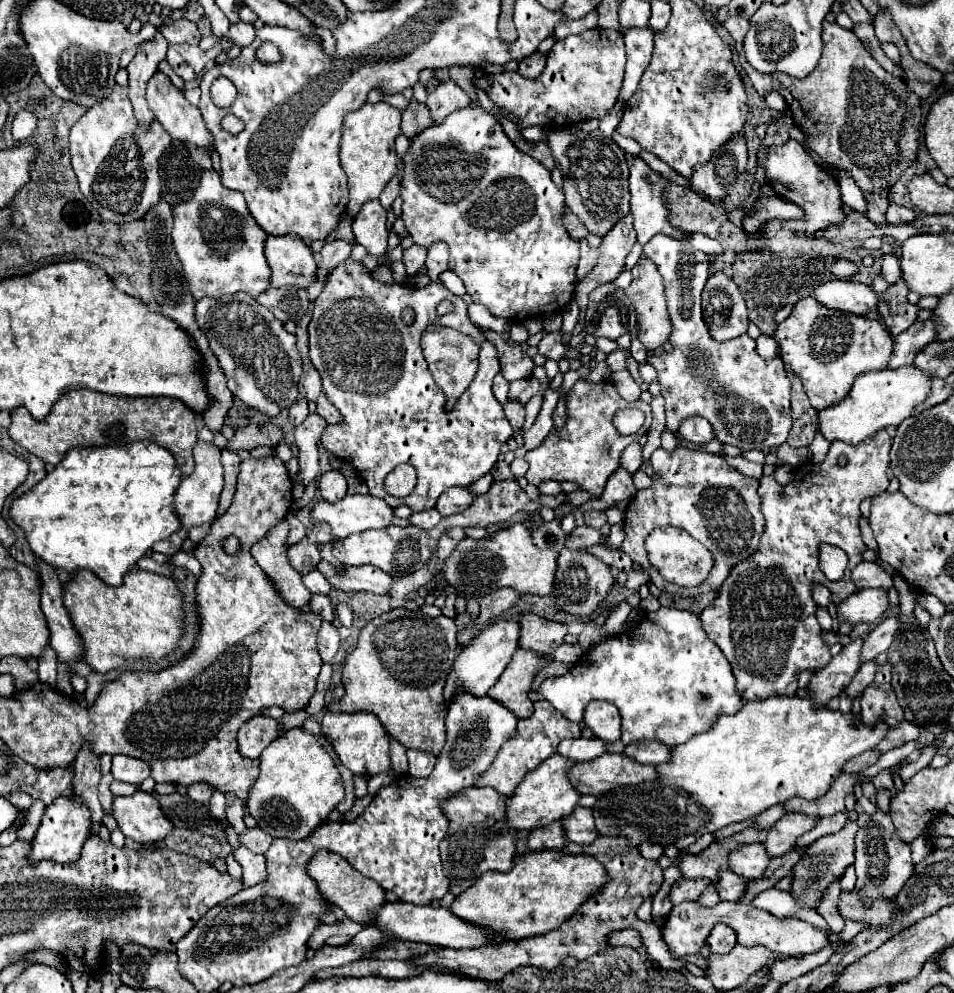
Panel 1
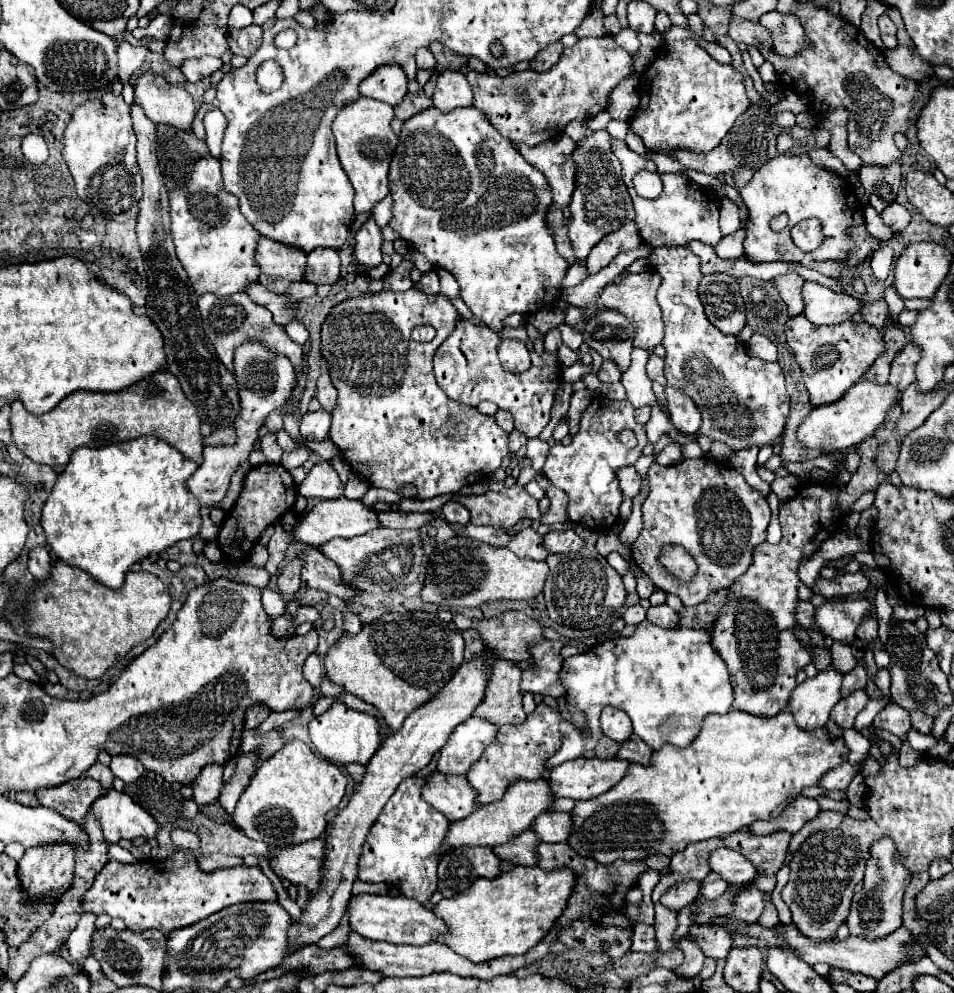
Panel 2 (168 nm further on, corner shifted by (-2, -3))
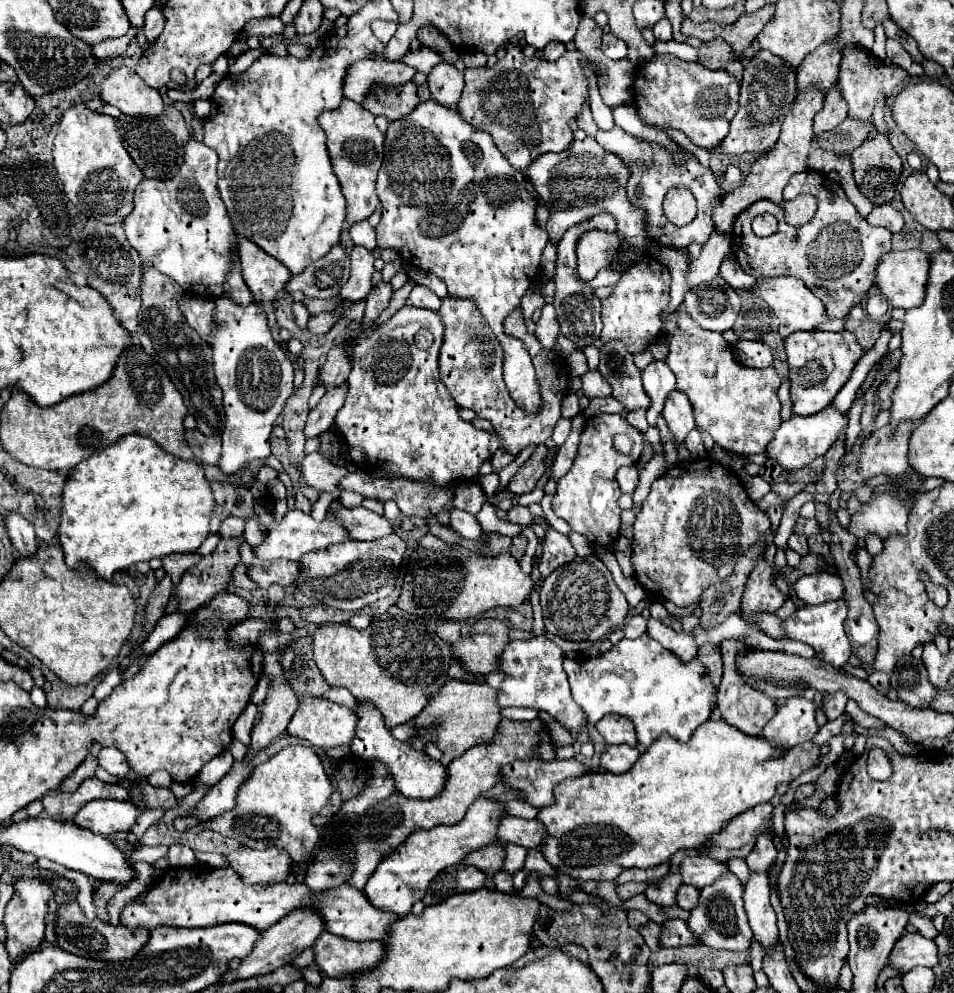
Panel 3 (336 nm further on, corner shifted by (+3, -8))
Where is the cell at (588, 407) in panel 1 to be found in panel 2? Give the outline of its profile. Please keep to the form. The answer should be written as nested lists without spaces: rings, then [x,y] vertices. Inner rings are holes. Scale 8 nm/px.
[[[595,399],[581,415],[579,431],[573,435],[569,445],[555,443],[547,455],[543,465],[543,475],[553,481],[555,487],[563,489],[569,495],[569,519],[573,523],[581,523],[591,529],[605,531],[611,527],[619,517],[619,505],[623,501],[619,493],[617,469],[625,465],[633,465],[639,457],[643,447],[647,445],[645,425],[635,421],[635,409],[629,401],[607,401]],[[623,429],[631,429],[637,437],[637,447],[625,447],[617,435]]]

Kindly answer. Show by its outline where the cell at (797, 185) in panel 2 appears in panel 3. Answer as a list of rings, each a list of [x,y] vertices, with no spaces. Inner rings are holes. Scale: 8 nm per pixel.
[[[808,170],[794,174],[784,188],[784,200],[794,200],[798,194],[812,194],[818,198],[818,210],[814,218],[800,226],[788,226],[784,222],[784,210],[770,202],[758,200],[734,222],[734,256],[742,270],[754,278],[760,276],[796,276],[800,278],[814,296],[818,296],[826,308],[826,316],[844,320],[848,312],[866,300],[868,290],[874,286],[876,264],[884,252],[890,252],[892,232],[886,228],[870,226],[850,204],[840,184],[830,180],[826,174]],[[758,214],[776,214],[778,232],[768,238],[758,238],[750,224]]]

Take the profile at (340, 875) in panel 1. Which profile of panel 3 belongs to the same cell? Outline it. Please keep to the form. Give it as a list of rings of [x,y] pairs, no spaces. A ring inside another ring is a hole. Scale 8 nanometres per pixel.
[[[242,846],[238,852],[226,856],[228,866],[236,870],[246,884],[274,884],[286,880],[292,860],[282,848],[252,850]]]

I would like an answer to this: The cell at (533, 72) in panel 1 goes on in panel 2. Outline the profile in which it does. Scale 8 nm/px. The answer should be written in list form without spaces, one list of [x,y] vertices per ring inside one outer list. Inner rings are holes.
[[[553,43],[553,45],[545,47],[545,49],[539,51],[539,55],[531,61],[531,69],[533,69],[533,71],[539,71],[539,73],[549,71],[549,69],[557,63],[557,59],[561,57],[561,51],[563,51],[563,45],[561,45],[561,43]]]

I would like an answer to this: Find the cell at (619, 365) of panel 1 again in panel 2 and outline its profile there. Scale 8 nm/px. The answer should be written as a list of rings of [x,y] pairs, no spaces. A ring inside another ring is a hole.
[[[609,359],[609,361],[603,361],[597,377],[599,377],[601,381],[605,381],[605,383],[615,383],[615,381],[621,379],[621,371],[619,371],[619,367],[615,367],[615,363],[611,363],[611,359]]]

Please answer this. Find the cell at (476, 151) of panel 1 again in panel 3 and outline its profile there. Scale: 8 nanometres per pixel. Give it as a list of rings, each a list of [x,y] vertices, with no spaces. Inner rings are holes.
[[[426,100],[426,102],[420,102],[404,120],[394,120],[388,124],[388,132],[386,132],[386,140],[384,140],[384,162],[382,162],[382,168],[378,172],[378,182],[376,182],[376,192],[378,192],[378,198],[380,198],[380,204],[382,204],[382,220],[380,224],[376,226],[376,240],[378,240],[378,248],[394,248],[400,252],[402,260],[406,260],[408,264],[420,268],[420,270],[426,270],[426,272],[432,272],[436,274],[438,278],[442,278],[448,286],[448,292],[452,296],[462,296],[462,298],[474,298],[480,312],[484,314],[488,326],[496,332],[502,348],[504,348],[504,382],[508,386],[508,392],[512,396],[512,400],[522,406],[524,412],[528,414],[538,414],[540,412],[540,406],[542,406],[542,394],[540,394],[540,388],[538,388],[538,382],[536,382],[536,374],[534,374],[534,366],[532,366],[532,358],[528,354],[528,350],[524,348],[522,340],[510,336],[504,332],[504,318],[516,308],[520,306],[520,298],[524,296],[524,292],[528,288],[532,288],[536,282],[538,282],[538,274],[540,274],[540,256],[544,252],[544,246],[548,242],[548,232],[544,228],[540,228],[536,222],[534,222],[534,208],[536,208],[536,194],[534,190],[530,188],[530,182],[518,172],[514,170],[508,160],[502,156],[502,152],[496,148],[496,144],[492,142],[492,136],[486,134],[486,132],[480,132],[476,128],[470,128],[468,122],[462,120],[462,116],[456,112],[456,110],[450,110],[442,104],[438,104],[436,100]]]

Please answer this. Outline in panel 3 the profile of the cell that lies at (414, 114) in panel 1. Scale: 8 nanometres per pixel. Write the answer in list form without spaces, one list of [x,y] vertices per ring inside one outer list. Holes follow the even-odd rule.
[[[406,82],[404,86],[382,86],[374,84],[368,96],[362,100],[362,106],[374,116],[386,116],[388,120],[400,120],[408,116],[418,106],[416,84]]]

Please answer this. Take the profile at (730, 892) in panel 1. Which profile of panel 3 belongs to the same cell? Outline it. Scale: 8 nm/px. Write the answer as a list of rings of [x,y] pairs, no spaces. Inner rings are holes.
[[[680,886],[676,892],[676,904],[684,910],[692,910],[698,904],[698,888],[692,886]]]

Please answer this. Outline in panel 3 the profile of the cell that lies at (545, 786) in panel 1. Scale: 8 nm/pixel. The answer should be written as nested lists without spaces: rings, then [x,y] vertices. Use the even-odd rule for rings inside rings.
[[[476,800],[466,816],[454,824],[454,826],[438,826],[430,830],[416,830],[412,836],[408,836],[406,842],[402,842],[394,854],[384,858],[376,872],[370,876],[370,880],[364,886],[364,894],[374,908],[392,912],[398,918],[410,914],[414,902],[422,900],[428,882],[444,868],[456,866],[468,852],[480,850],[492,842],[496,842],[496,826],[498,820],[506,816],[504,804],[496,804],[492,800]]]

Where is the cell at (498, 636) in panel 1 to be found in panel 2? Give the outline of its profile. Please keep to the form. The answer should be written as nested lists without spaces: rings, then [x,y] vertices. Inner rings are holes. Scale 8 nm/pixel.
[[[485,647],[481,655],[475,655],[471,661],[463,663],[459,667],[459,671],[453,675],[453,679],[431,701],[427,701],[425,705],[415,709],[405,719],[405,723],[399,731],[395,731],[389,739],[383,739],[379,751],[367,763],[367,773],[365,773],[361,785],[359,783],[355,785],[355,795],[351,797],[349,805],[333,821],[327,823],[327,837],[325,837],[327,851],[325,851],[325,865],[323,865],[323,873],[325,873],[323,887],[311,895],[311,901],[307,903],[303,917],[295,919],[289,929],[291,945],[295,949],[317,943],[323,935],[331,933],[339,925],[339,921],[347,909],[347,903],[351,899],[353,881],[357,879],[357,863],[359,863],[361,847],[369,833],[369,827],[375,823],[377,815],[385,807],[387,799],[395,793],[397,785],[405,777],[411,777],[419,769],[423,769],[433,759],[433,753],[439,751],[447,743],[453,729],[459,723],[463,723],[467,717],[473,715],[475,707],[481,703],[481,699],[485,695],[491,667],[495,661],[497,659],[495,659],[493,651]]]

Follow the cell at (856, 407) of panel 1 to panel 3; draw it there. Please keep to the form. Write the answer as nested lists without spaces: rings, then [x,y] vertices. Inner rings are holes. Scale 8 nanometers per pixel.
[[[832,406],[824,408],[822,412],[818,412],[814,416],[790,416],[790,420],[782,422],[774,430],[774,436],[772,436],[770,444],[766,446],[766,456],[770,460],[774,460],[776,464],[780,464],[784,470],[800,470],[800,468],[808,466],[814,458],[824,456],[826,450],[836,442],[838,432],[846,424],[848,424],[846,414],[834,410]]]

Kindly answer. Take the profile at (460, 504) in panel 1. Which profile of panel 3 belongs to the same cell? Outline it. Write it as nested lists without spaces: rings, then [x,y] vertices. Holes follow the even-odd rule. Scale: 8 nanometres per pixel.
[[[452,510],[450,528],[468,540],[478,540],[482,536],[482,528],[480,528],[478,520],[472,514],[462,512],[462,510]]]

